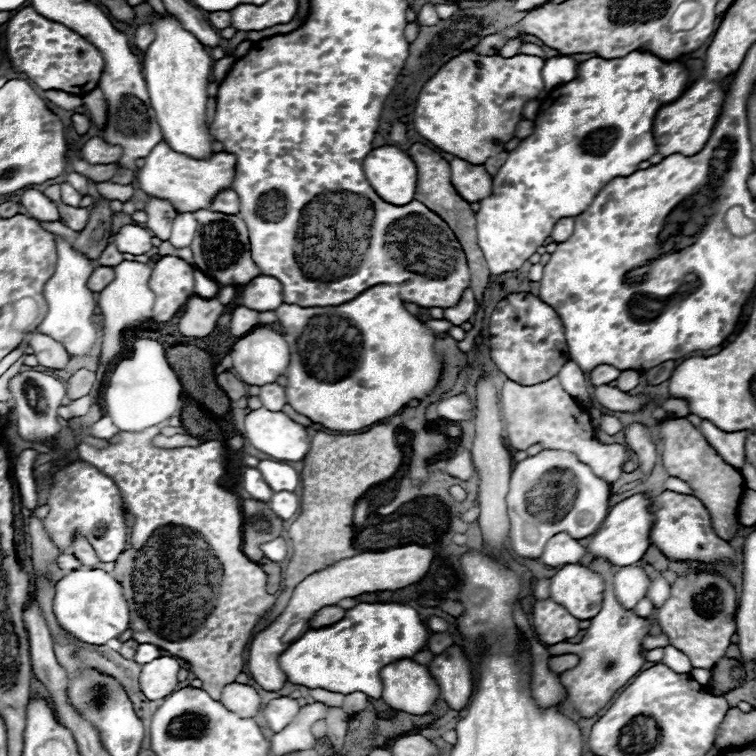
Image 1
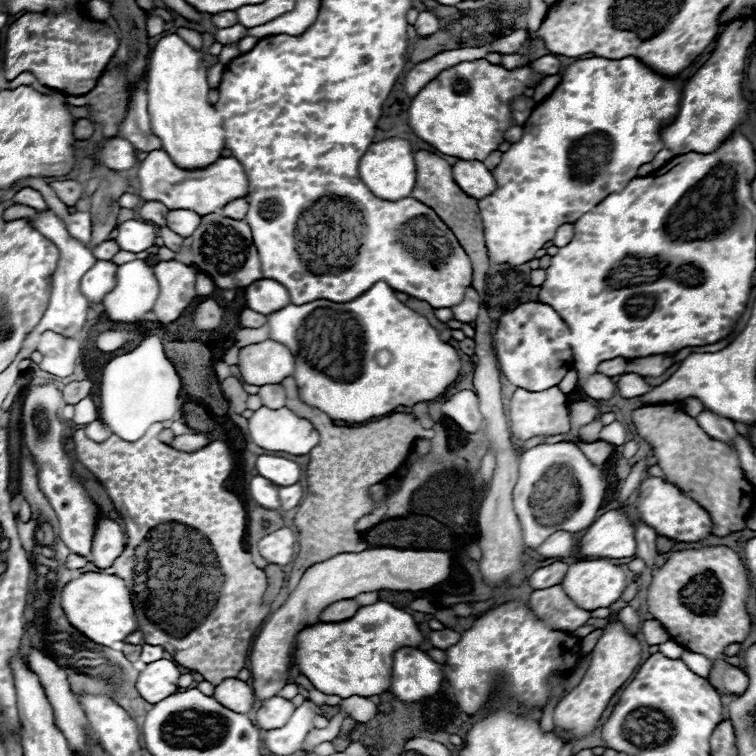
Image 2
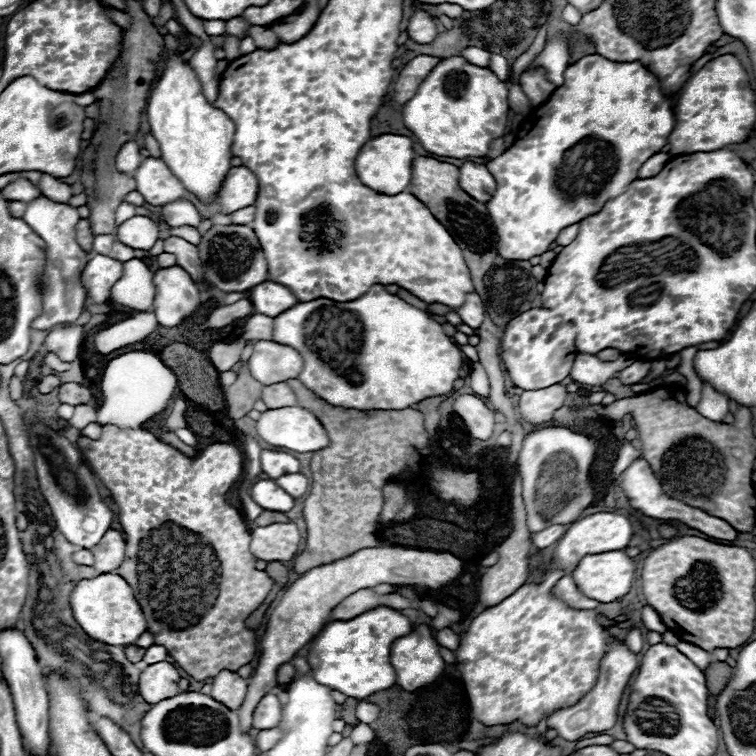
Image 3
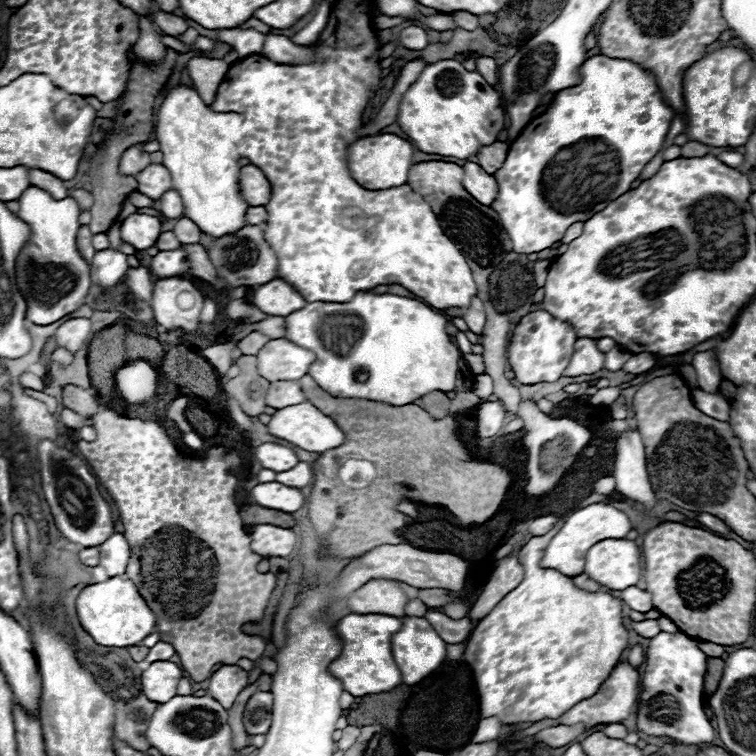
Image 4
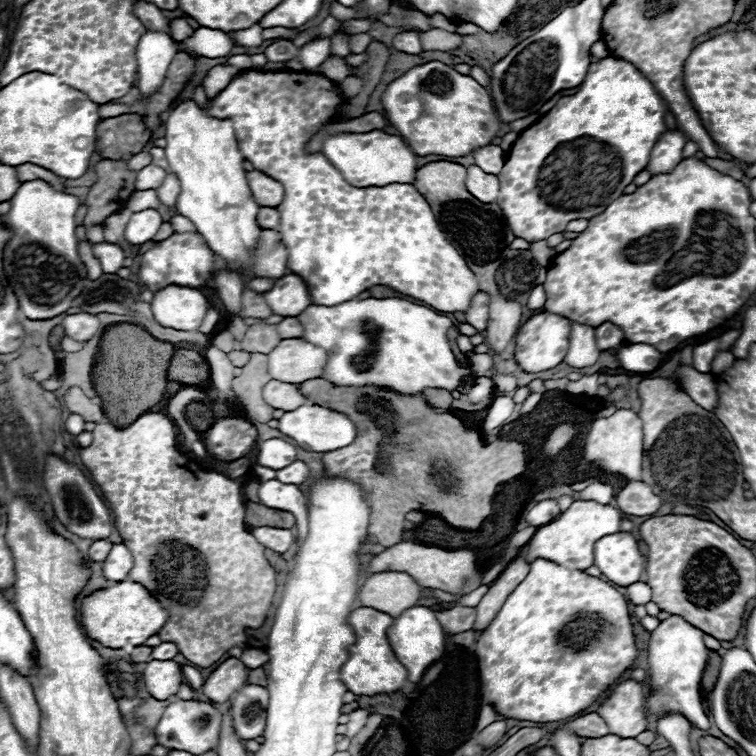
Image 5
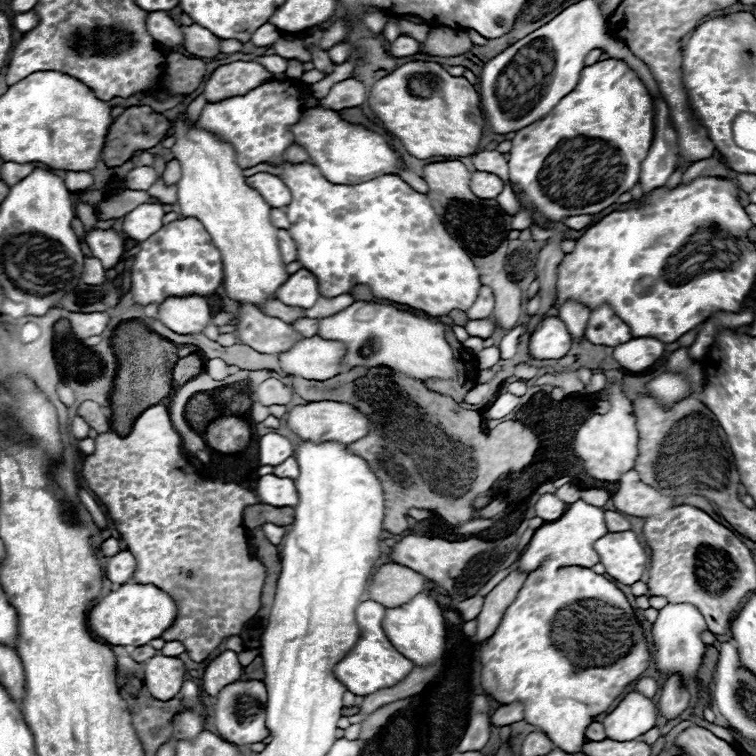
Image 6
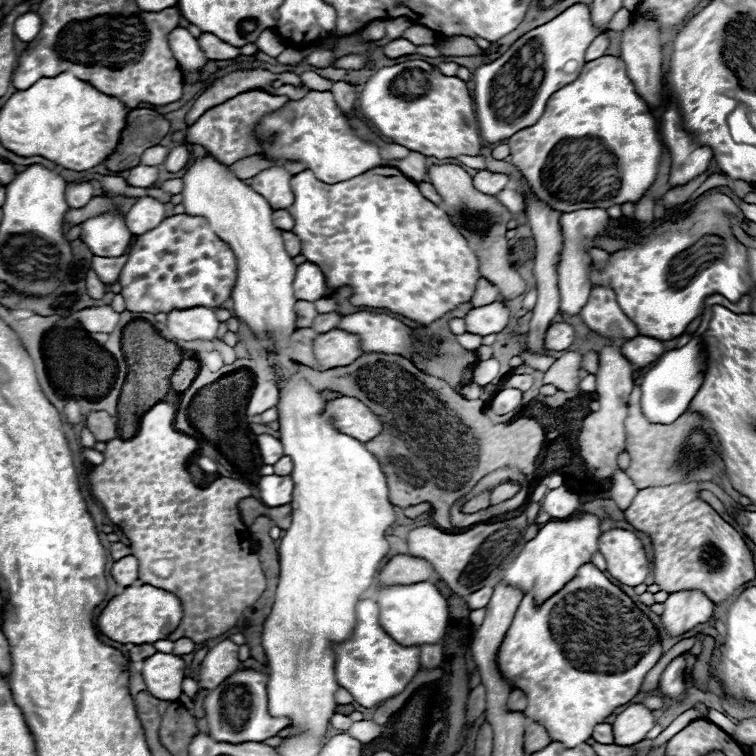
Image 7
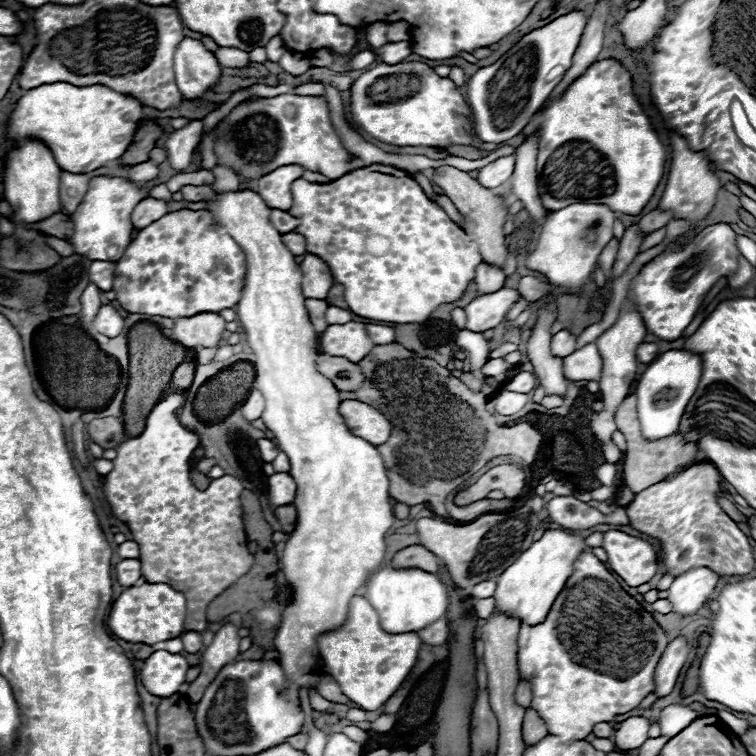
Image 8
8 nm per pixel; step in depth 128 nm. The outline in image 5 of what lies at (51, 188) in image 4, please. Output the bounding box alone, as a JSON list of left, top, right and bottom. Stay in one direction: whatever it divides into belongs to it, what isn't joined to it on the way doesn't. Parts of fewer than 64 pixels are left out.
[16,164,64,190]

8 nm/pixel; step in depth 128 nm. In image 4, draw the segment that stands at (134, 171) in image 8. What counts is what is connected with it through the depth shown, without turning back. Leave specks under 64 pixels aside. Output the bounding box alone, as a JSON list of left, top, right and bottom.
[134,164,172,200]

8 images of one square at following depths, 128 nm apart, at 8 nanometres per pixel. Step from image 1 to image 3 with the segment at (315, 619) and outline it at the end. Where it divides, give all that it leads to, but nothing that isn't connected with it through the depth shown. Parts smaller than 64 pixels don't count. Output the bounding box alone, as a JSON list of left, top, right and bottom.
[332,588,414,620]

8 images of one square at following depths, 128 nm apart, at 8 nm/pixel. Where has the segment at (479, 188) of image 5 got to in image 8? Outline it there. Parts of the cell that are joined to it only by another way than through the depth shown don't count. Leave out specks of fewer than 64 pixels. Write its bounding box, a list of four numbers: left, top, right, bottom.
[476,154,516,188]

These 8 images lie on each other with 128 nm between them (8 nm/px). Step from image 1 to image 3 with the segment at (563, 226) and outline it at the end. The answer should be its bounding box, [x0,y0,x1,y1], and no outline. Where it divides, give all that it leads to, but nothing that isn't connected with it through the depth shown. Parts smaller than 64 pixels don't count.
[558,224,578,246]

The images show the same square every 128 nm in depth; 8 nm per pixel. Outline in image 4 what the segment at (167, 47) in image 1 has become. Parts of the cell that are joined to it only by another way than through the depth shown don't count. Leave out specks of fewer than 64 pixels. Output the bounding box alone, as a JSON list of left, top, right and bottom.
[154,86,250,238]

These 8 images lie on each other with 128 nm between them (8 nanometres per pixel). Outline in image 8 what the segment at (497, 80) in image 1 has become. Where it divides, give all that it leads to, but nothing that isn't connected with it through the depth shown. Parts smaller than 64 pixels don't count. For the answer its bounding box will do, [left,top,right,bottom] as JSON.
[350,62,474,148]

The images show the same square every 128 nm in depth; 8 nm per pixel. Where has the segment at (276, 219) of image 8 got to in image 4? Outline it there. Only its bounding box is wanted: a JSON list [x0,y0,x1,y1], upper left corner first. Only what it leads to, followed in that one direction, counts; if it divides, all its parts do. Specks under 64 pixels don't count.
[246,206,268,226]

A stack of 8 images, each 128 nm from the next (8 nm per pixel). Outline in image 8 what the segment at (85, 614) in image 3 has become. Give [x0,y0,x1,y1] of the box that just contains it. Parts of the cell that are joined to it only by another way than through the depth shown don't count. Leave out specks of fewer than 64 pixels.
[108,584,186,644]

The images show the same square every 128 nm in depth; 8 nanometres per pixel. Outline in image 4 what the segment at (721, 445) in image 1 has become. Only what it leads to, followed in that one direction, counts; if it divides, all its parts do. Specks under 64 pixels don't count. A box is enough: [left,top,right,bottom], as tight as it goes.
[692,350,722,392]

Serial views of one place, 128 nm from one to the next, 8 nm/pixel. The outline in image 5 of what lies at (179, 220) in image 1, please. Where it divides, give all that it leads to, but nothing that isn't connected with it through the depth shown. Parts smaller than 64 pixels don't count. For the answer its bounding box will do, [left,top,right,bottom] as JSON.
[156,172,180,206]

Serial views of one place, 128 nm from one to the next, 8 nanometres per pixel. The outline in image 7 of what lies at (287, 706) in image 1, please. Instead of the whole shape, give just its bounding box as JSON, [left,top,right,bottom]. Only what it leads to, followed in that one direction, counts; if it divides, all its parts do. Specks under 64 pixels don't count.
[202,668,290,744]

